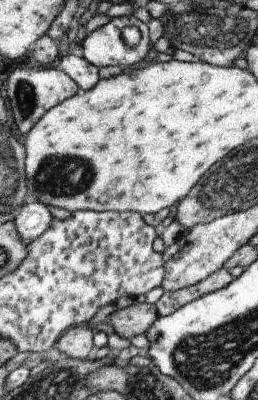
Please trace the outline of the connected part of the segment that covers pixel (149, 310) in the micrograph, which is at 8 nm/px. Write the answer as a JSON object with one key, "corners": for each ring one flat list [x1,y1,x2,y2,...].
{"corners":[[139,302,122,309,117,308,107,321,117,335,132,339,134,336,145,335,158,316,155,304]]}

